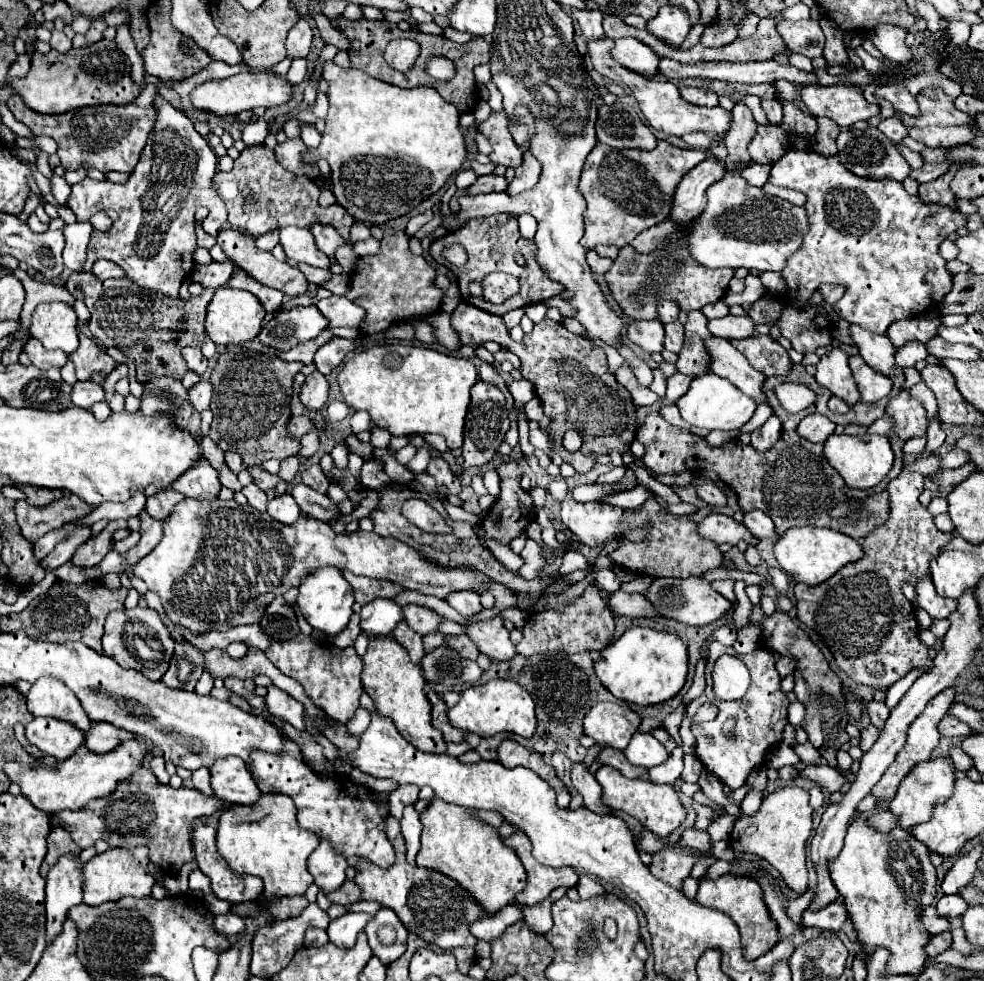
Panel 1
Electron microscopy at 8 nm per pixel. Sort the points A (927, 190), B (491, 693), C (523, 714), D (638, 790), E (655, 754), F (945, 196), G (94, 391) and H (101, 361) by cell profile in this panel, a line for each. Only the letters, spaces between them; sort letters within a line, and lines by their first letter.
A F
B C
D
E
G
H

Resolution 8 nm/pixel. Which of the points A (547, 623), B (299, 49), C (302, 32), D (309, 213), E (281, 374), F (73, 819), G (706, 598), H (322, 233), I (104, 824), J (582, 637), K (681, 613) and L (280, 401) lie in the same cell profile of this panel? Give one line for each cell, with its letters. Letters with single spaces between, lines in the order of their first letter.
A J
B C
D
E L
F I
G K
H

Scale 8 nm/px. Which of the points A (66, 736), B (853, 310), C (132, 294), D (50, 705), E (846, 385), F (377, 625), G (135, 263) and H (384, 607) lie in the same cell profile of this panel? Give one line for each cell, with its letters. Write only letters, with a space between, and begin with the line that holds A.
A
B
C
D
E
F H
G

